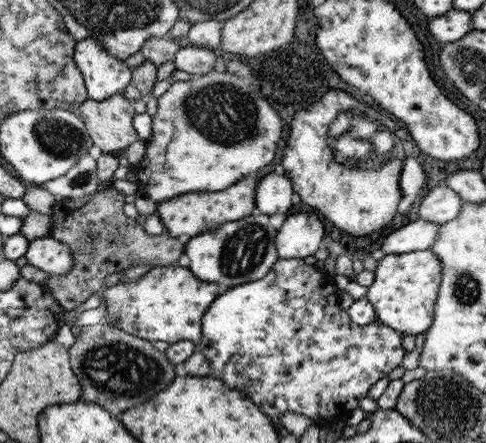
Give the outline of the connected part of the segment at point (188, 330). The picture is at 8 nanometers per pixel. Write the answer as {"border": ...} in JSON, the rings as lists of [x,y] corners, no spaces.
{"border":[[[153,267],[137,279],[102,291],[101,299],[106,303],[103,322],[145,341],[163,341],[170,345],[189,340],[197,346],[201,339],[201,318],[220,291],[217,283],[197,279],[187,267]]]}

